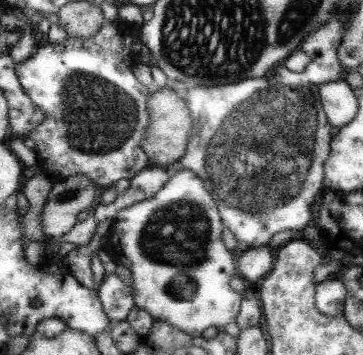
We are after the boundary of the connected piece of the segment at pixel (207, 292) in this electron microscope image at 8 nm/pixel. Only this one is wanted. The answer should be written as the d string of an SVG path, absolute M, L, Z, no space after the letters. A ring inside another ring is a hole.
M181 170L171 176L151 198L135 202L115 213L103 249L116 264L130 271L133 304L145 310L153 321L163 321L191 337L201 335L209 326L223 333L225 324L235 320L242 296L231 290L228 284L236 272L236 256L231 256L226 249L221 231L223 228L217 207L203 181L189 170ZM177 276L187 278L186 282L193 285L194 292L189 300L183 299L178 293L177 286L181 286L181 282L173 280Z

